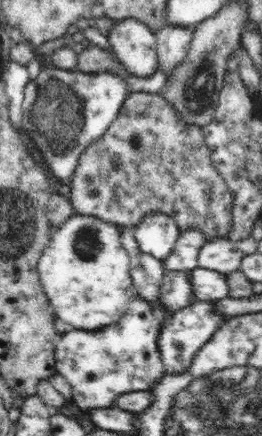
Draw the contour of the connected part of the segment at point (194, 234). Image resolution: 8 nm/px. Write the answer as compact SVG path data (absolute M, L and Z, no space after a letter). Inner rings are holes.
M196 227L180 231L173 251L163 261L164 267L172 271L190 271L197 268L199 250L209 241L211 239L205 237Z

